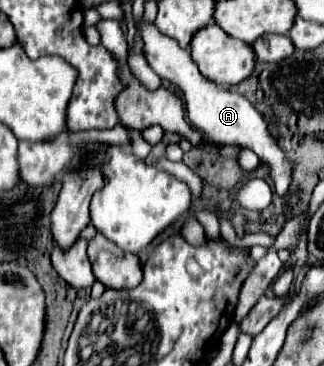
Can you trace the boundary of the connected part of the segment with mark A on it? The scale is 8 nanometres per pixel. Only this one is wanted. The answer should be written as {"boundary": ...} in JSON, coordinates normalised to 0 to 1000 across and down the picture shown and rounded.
{"boundary":[[[438,57],[438,112],[444,112],[444,139],[451,139],[463,183],[500,216],[543,232],[562,249],[562,260],[574,265],[568,276],[574,276],[574,303],[580,303],[586,336],[605,342],[605,352],[630,358],[636,374],[648,374],[673,391],[728,391],[728,396],[753,396],[753,402],[778,407],[833,456],[840,489],[846,489],[846,522],[858,538],[877,544],[889,505],[895,505],[901,445],[883,434],[877,413],[852,396],[852,385],[827,363],[815,320],[778,292],[778,281],[759,265],[747,265],[741,254],[716,254],[716,249],[679,238],[673,227],[623,210],[623,199],[611,194],[611,178],[593,167],[586,139],[543,123],[537,107],[488,90],[481,68]]]}

